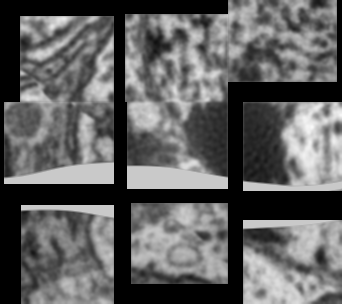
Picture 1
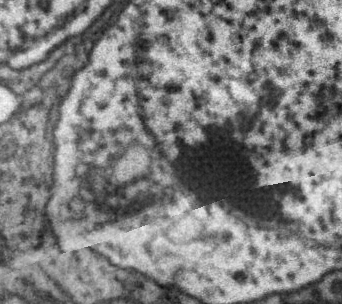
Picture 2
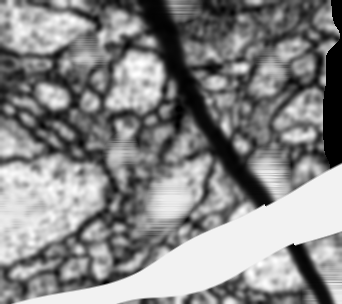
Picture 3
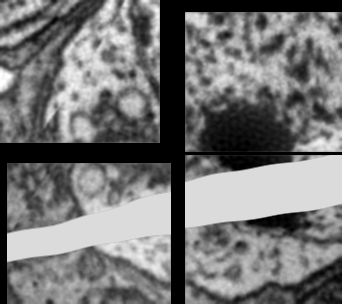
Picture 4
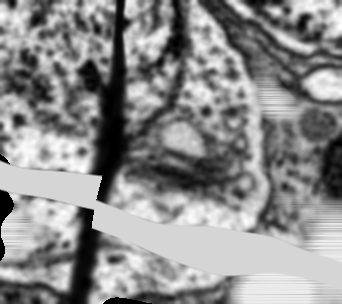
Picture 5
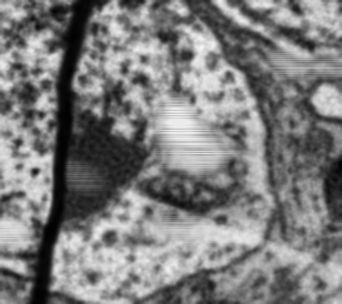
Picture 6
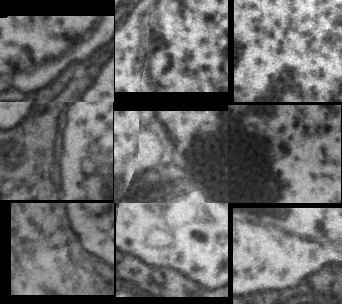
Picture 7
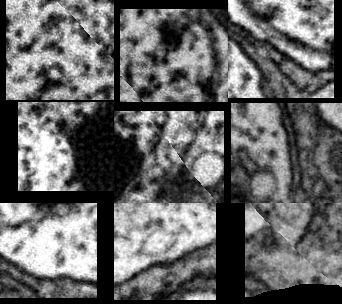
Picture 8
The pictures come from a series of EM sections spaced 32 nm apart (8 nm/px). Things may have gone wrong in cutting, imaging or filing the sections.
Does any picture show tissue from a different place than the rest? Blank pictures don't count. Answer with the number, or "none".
3

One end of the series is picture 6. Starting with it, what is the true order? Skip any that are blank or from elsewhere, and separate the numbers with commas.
6, 2, 5, 7, 1, 8, 4

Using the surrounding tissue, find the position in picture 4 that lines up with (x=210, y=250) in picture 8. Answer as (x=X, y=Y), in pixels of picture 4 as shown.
(x=124, y=273)

